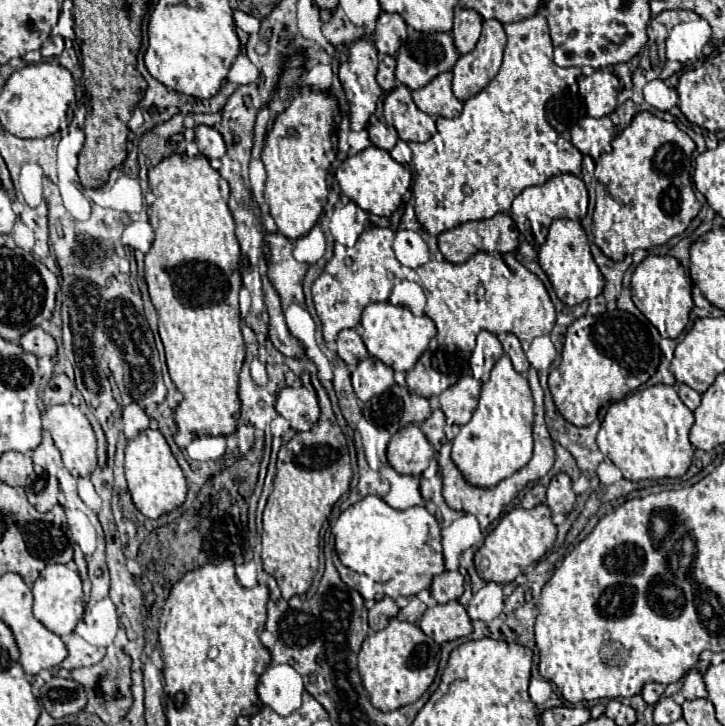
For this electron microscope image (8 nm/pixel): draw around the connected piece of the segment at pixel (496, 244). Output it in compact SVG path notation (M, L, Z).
M496 213L494 217L482 219L482 221L468 221L468 223L462 223L458 227L448 229L448 231L438 235L438 247L444 255L444 259L450 263L464 263L478 251L510 253L510 251L516 251L518 245L520 245L518 229L516 229L516 225L508 213Z

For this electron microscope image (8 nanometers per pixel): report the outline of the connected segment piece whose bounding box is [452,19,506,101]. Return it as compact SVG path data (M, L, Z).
M494 19L484 21L478 45L470 53L460 55L452 69L454 75L452 91L456 99L460 101L470 99L496 77L502 63L504 47L506 33L502 29L502 23Z

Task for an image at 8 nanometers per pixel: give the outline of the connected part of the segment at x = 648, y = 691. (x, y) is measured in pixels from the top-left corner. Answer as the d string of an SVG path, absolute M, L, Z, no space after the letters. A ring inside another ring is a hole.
M648 683L648 685L644 685L642 687L642 699L646 701L646 703L656 703L658 701L658 697L664 693L664 685L658 685L658 683Z

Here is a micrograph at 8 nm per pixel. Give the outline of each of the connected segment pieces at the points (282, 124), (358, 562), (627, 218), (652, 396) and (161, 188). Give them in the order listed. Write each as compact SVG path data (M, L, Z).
M310 91L294 97L276 117L268 133L262 163L266 167L266 201L270 215L288 239L304 237L320 219L328 197L328 171L336 159L336 127L340 123L338 103L330 93Z
M370 495L350 505L332 525L335 559L333 563L342 581L356 589L364 599L412 597L432 585L432 579L444 571L440 525L424 505L404 511L392 509L384 499Z
M642 111L612 141L612 151L598 157L594 243L606 257L622 261L634 249L664 245L670 237L686 231L700 211L690 179L694 147L694 141L676 123Z
M652 385L610 405L596 441L600 451L610 457L628 481L682 477L694 457L694 447L688 441L692 425L694 415L682 403L676 389Z
M172 153L156 167L148 169L148 185L156 201L150 207L150 225L154 227L154 243L144 259L144 277L152 303L158 313L158 330L166 351L166 363L170 377L178 391L184 395L182 403L174 411L178 435L176 445L188 447L188 443L202 435L232 435L238 425L240 401L238 401L238 375L244 363L244 341L240 331L238 291L242 287L240 277L240 245L234 235L234 219L228 209L230 187L216 169L210 167L206 157L188 157Z

